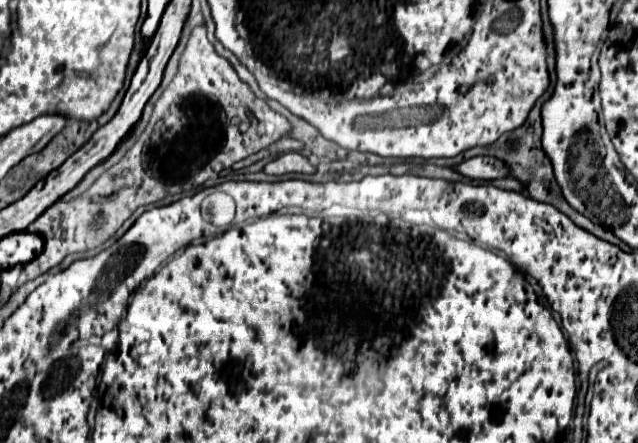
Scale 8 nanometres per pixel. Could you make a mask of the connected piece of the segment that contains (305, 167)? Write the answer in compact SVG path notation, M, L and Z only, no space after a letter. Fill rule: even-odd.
M282 153L274 161L266 163L264 171L268 175L286 175L286 173L314 173L314 165L302 153Z

